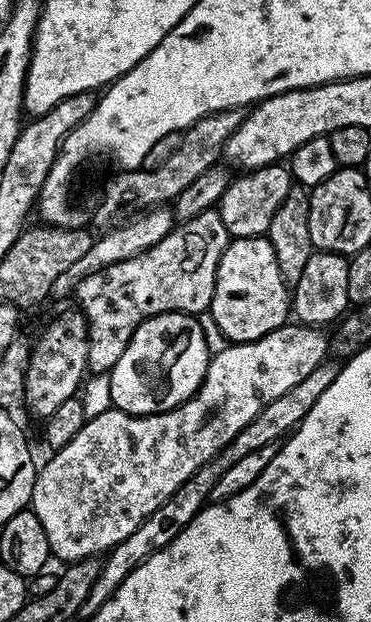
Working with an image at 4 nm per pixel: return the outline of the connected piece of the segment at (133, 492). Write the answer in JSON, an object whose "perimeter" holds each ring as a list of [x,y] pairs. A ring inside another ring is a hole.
{"perimeter":[[[288,323],[277,327],[273,331],[269,331],[261,339],[257,339],[256,341],[240,341],[238,343],[228,344],[225,351],[221,351],[212,356],[211,362],[207,365],[207,374],[201,383],[201,387],[183,405],[178,405],[177,408],[170,409],[164,413],[154,413],[148,417],[134,417],[132,413],[126,413],[125,411],[112,407],[97,418],[87,419],[85,427],[81,427],[81,431],[77,431],[75,438],[71,442],[65,443],[65,447],[54,450],[50,454],[51,458],[44,465],[42,462],[38,466],[35,475],[33,495],[31,496],[29,507],[37,515],[37,519],[41,519],[41,527],[45,527],[45,539],[49,539],[49,547],[51,548],[52,554],[56,558],[60,557],[63,563],[70,563],[80,561],[86,557],[99,557],[110,551],[114,545],[120,545],[125,539],[129,539],[129,535],[132,535],[133,532],[141,527],[143,520],[147,516],[152,515],[153,511],[157,511],[203,464],[207,464],[210,460],[213,460],[238,435],[241,427],[249,427],[249,423],[253,418],[266,405],[273,403],[273,399],[277,399],[277,395],[285,395],[285,391],[289,391],[289,387],[297,387],[297,383],[301,383],[301,379],[308,377],[317,366],[322,365],[324,361],[328,360],[329,337],[328,334],[326,337],[323,333],[326,332],[322,328],[313,325]]]}

